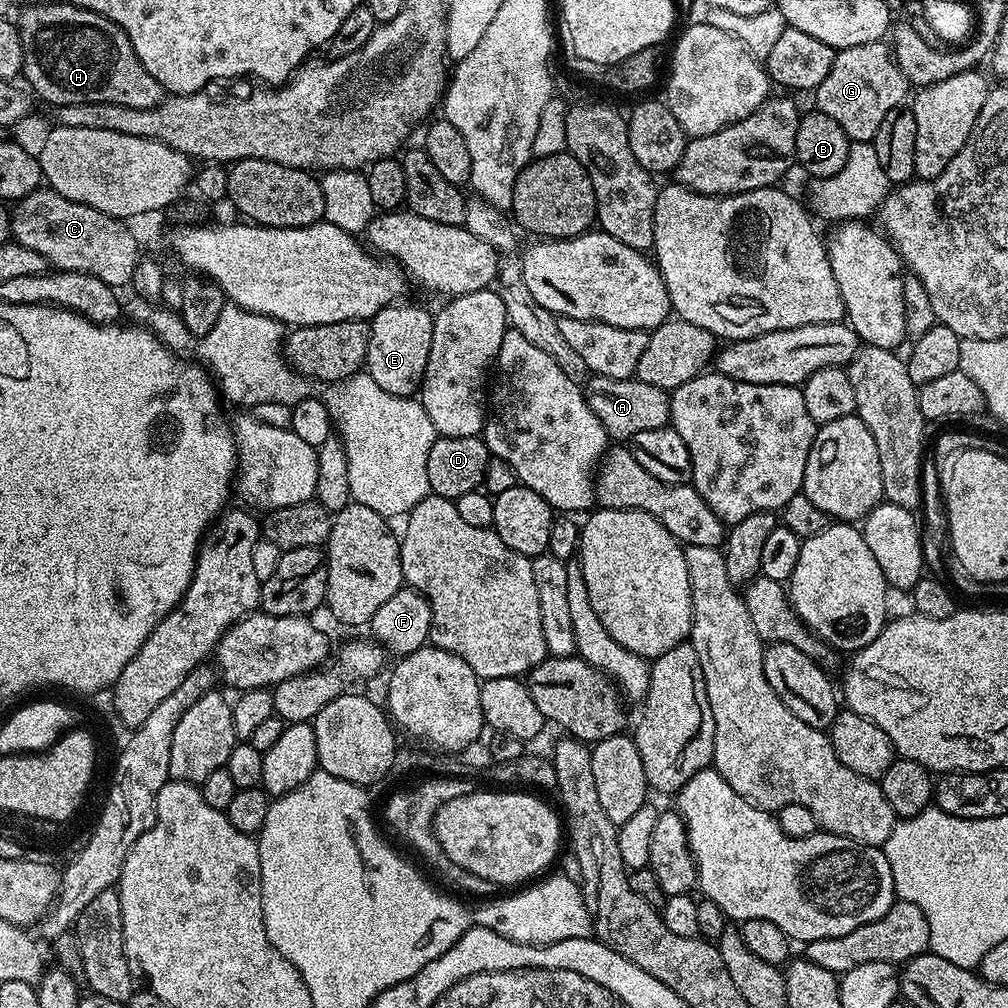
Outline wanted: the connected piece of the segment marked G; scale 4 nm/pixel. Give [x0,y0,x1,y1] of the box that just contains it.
[814,42,910,142]

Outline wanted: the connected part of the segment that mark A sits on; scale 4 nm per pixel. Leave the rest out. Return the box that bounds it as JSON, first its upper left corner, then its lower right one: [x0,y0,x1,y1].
[586,375,671,442]

